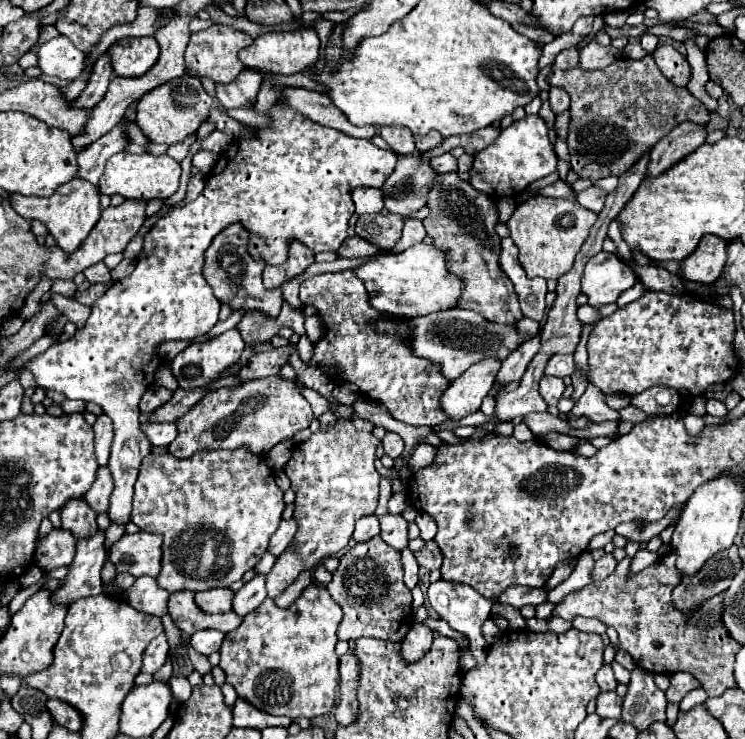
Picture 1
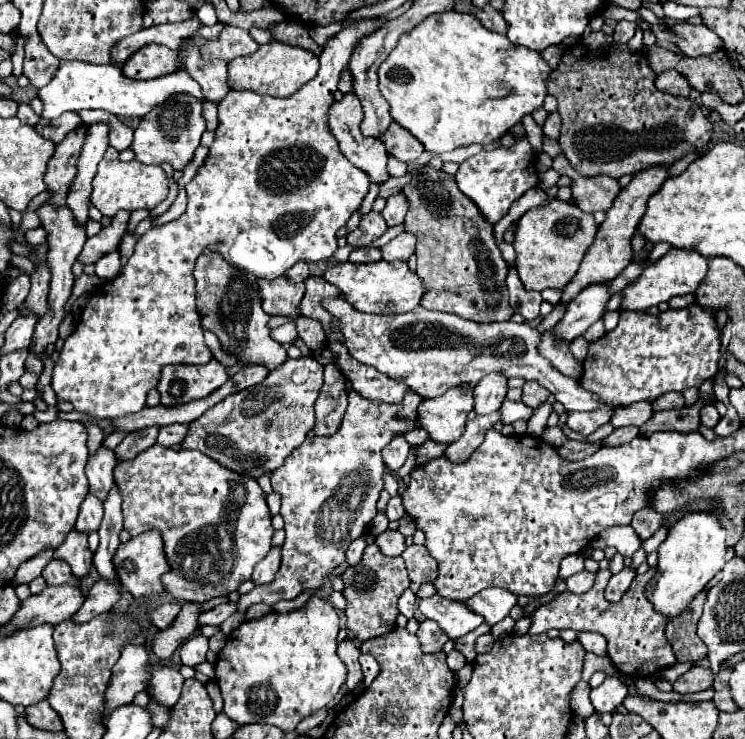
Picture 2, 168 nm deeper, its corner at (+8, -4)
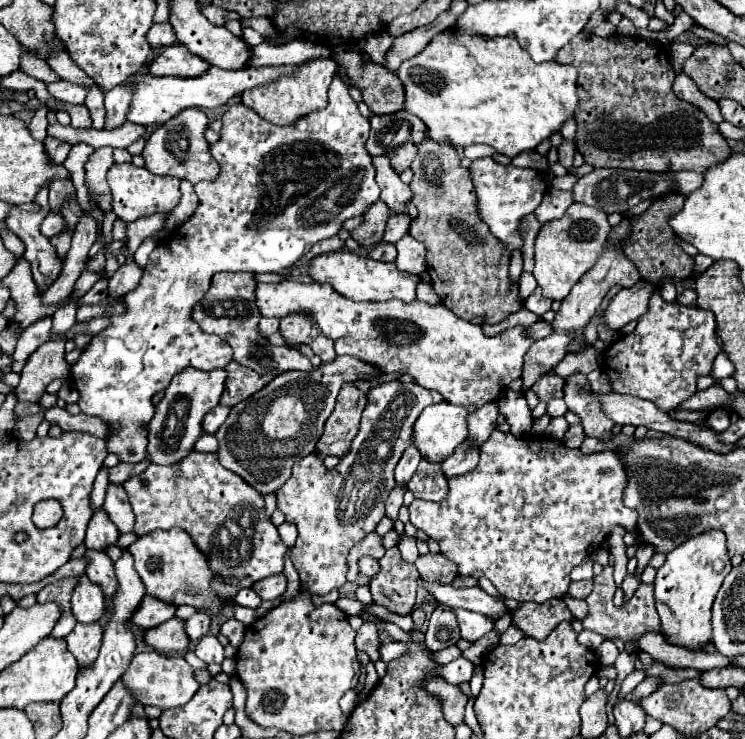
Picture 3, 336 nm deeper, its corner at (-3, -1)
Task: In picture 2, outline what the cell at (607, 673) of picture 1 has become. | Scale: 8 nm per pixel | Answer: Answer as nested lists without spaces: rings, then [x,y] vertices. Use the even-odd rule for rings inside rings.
[[[607,677],[599,687],[591,689],[591,703],[601,713],[615,713],[615,707],[621,705],[627,695],[627,687],[617,677]]]

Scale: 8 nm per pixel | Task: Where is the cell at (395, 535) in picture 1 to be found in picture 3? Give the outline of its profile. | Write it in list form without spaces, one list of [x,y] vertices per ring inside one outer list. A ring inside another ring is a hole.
[[[404,536],[404,540],[402,540],[402,542],[398,542],[398,548],[400,548],[400,552],[402,552],[402,558],[404,558],[406,562],[414,562],[414,560],[418,558],[416,540],[412,540],[412,538]]]

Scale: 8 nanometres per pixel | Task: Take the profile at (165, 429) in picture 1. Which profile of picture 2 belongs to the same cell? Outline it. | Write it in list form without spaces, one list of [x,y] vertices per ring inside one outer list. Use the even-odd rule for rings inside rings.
[[[173,423],[173,425],[167,425],[167,427],[161,427],[159,429],[159,437],[157,437],[157,443],[163,445],[163,447],[173,447],[177,443],[183,441],[187,433],[187,425],[179,425],[179,423]]]

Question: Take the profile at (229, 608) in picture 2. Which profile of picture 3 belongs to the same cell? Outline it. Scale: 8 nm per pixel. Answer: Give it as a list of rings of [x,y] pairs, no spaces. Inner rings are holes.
[[[196,612],[192,618],[184,622],[184,630],[192,642],[200,640],[208,632],[208,626],[210,626],[210,618],[206,612]]]

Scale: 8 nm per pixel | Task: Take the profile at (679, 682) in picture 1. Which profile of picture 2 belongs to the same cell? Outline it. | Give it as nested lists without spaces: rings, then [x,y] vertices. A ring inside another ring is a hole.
[[[695,665],[683,677],[679,677],[673,683],[673,691],[677,691],[677,693],[697,693],[697,691],[709,689],[711,683],[713,683],[713,677],[715,675],[709,669]]]

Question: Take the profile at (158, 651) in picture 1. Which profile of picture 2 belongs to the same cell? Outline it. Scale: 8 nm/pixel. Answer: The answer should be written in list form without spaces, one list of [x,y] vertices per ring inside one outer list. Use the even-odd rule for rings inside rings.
[[[127,645],[113,667],[113,677],[105,693],[105,711],[131,703],[135,693],[143,691],[151,679],[149,651],[143,645]]]

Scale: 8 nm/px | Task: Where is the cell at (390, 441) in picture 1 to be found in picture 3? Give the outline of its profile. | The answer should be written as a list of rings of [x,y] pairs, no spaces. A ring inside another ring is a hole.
[[[408,446],[408,450],[402,454],[396,470],[394,470],[394,478],[398,486],[404,486],[410,482],[410,478],[414,476],[416,468],[420,464],[420,454],[416,454],[416,450],[412,450],[412,446]]]

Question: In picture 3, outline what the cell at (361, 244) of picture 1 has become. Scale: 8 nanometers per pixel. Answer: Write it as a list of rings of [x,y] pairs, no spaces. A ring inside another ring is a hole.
[[[380,242],[378,246],[374,246],[368,254],[370,258],[374,260],[382,260],[382,262],[394,262],[396,260],[396,246],[394,244],[386,244],[386,242]]]

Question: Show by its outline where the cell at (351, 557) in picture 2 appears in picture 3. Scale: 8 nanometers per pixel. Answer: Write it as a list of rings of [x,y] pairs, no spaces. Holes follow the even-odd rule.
[[[360,558],[360,574],[374,578],[378,574],[378,570],[380,570],[380,564],[374,558]]]

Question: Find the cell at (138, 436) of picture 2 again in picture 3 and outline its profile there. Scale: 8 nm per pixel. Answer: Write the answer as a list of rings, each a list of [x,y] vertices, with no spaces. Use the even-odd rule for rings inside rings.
[[[144,460],[140,466],[126,466],[126,464],[118,464],[116,468],[112,468],[112,470],[108,472],[108,482],[110,482],[110,484],[116,484],[116,486],[122,486],[122,484],[132,476],[132,474],[142,472],[146,466],[148,466],[148,460]]]

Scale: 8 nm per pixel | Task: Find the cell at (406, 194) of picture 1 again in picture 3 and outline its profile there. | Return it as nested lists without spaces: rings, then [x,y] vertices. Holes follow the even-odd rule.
[[[406,214],[390,216],[388,224],[386,224],[386,232],[384,232],[384,242],[396,244],[408,232],[408,226],[410,226],[410,216],[406,216]]]

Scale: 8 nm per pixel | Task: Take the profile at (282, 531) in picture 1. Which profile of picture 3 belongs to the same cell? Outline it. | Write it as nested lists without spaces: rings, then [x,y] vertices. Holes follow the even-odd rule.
[[[272,576],[272,578],[264,578],[260,582],[256,582],[252,586],[252,590],[262,598],[262,600],[274,600],[280,598],[286,592],[286,576]]]

